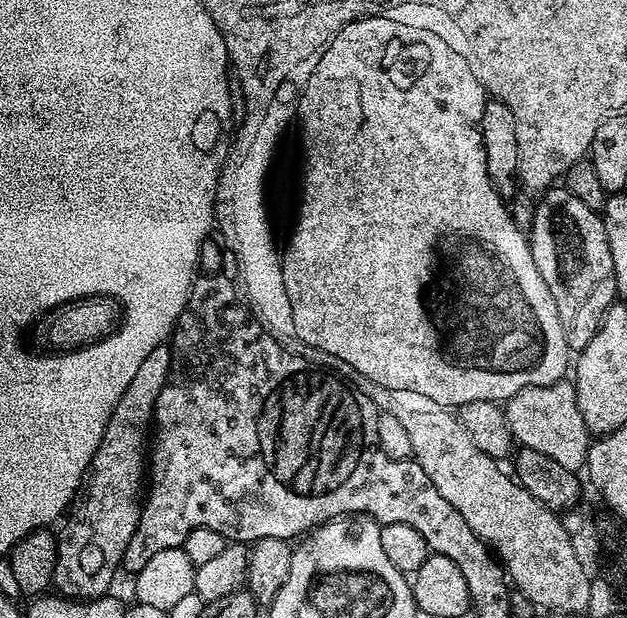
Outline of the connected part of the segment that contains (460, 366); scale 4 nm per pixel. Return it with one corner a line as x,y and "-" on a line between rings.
361,17
357,21
349,22
344,29
339,31
339,34
331,41
331,46
325,51
325,55
321,55
314,71
306,74
305,80
307,80
307,86
304,87
303,94
299,97
299,121
303,124
301,142
306,145
307,153
311,153
311,173
307,173
307,205
303,205
303,221
299,221
299,233
295,233
295,245
291,245
291,253
287,253
286,282
287,288
292,289
288,294
288,299
291,304
292,323
290,328
293,333
296,333
305,344
319,349
320,354
333,355
336,362
339,363
344,361
349,368
356,369
363,377
368,377
366,380
370,384
389,387
397,391
413,391
417,395
429,395
429,399
448,407
468,405
474,401
505,403
513,395
517,395
517,391
521,391
525,387
545,387
546,385
556,385
558,381
564,380
568,376
569,366
573,361
573,350
571,344
567,342
565,327
561,327
561,315
557,315
557,303
553,299
549,287
545,287
545,279
541,279
541,271
537,271
537,263
533,263
533,251
528,234
524,230
522,233
515,226
515,221
511,218
510,211
507,210
508,202
495,189
487,170
480,125
489,94
477,79
471,64
456,49
449,47
449,43
445,43
445,39
433,35
433,31
397,23
391,17

